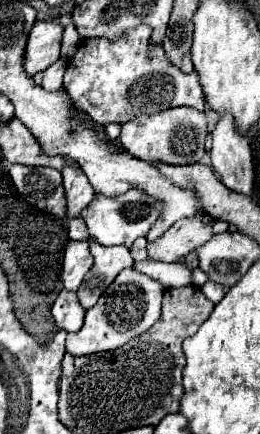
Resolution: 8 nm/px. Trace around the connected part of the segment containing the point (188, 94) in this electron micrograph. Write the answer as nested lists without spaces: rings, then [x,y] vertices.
[[[138,26],[132,28],[122,40],[110,42],[102,40],[84,40],[76,54],[68,60],[64,74],[64,90],[74,100],[76,108],[84,110],[98,124],[126,124],[136,116],[162,112],[174,106],[192,106],[204,110],[204,94],[198,82],[198,74],[184,74],[174,68],[162,50],[154,46],[148,50],[150,28]]]

